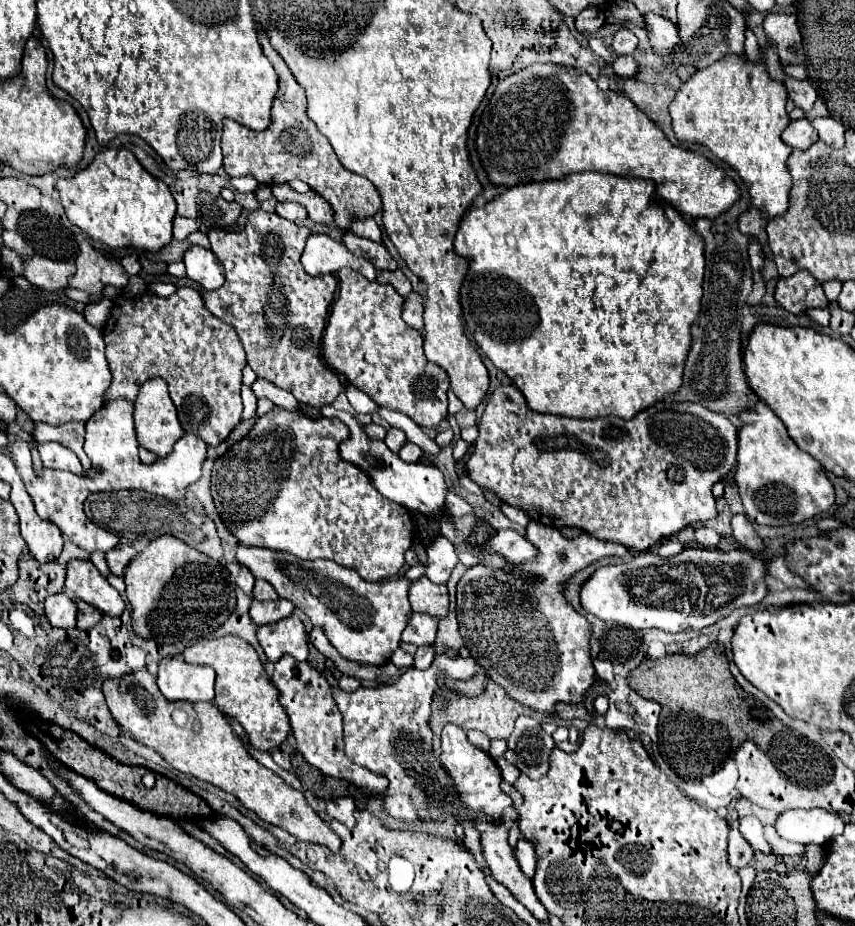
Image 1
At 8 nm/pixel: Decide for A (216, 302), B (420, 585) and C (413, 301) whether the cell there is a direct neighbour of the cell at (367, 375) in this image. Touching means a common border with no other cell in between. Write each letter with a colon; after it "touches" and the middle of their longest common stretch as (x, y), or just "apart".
A: touches (322, 339)
B: apart
C: touches (406, 322)

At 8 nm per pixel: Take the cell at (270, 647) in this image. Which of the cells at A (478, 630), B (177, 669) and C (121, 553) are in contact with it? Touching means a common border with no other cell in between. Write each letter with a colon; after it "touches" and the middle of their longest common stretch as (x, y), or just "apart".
A: apart
B: apart
C: apart

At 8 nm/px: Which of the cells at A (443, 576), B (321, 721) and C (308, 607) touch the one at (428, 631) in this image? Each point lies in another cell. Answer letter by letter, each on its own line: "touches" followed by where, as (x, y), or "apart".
A: apart
B: apart
C: touches (405, 626)

